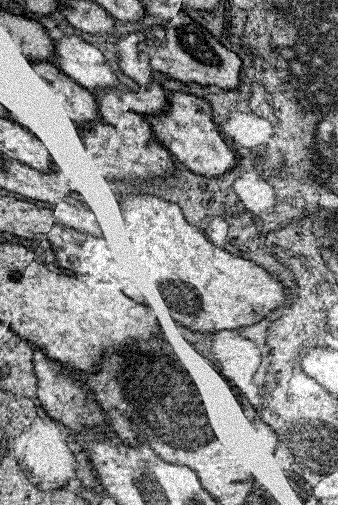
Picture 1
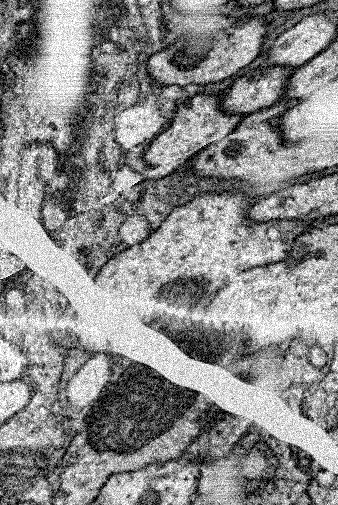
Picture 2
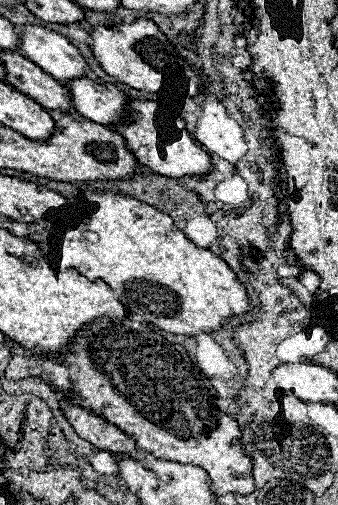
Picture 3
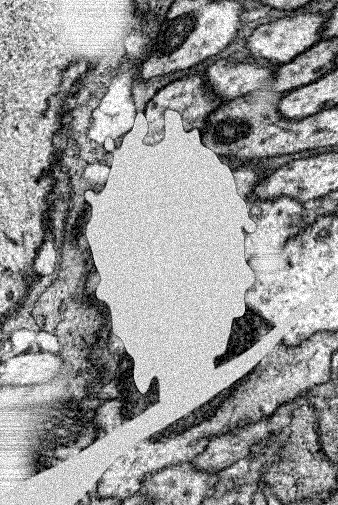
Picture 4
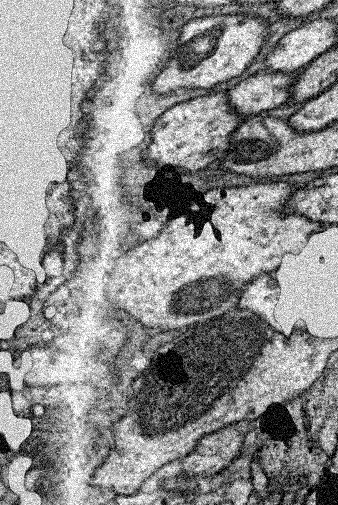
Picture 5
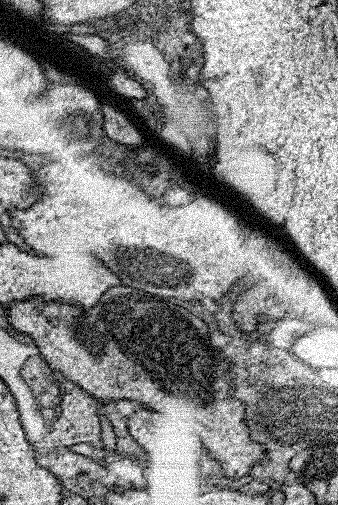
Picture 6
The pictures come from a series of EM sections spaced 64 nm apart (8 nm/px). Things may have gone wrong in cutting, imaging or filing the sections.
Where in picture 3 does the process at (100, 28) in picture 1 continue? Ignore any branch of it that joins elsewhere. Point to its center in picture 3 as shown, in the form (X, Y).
(54, 8)

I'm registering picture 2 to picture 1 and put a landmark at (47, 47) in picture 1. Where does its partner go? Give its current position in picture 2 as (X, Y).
(337, 31)

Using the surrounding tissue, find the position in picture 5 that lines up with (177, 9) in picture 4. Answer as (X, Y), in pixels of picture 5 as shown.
(189, 32)

